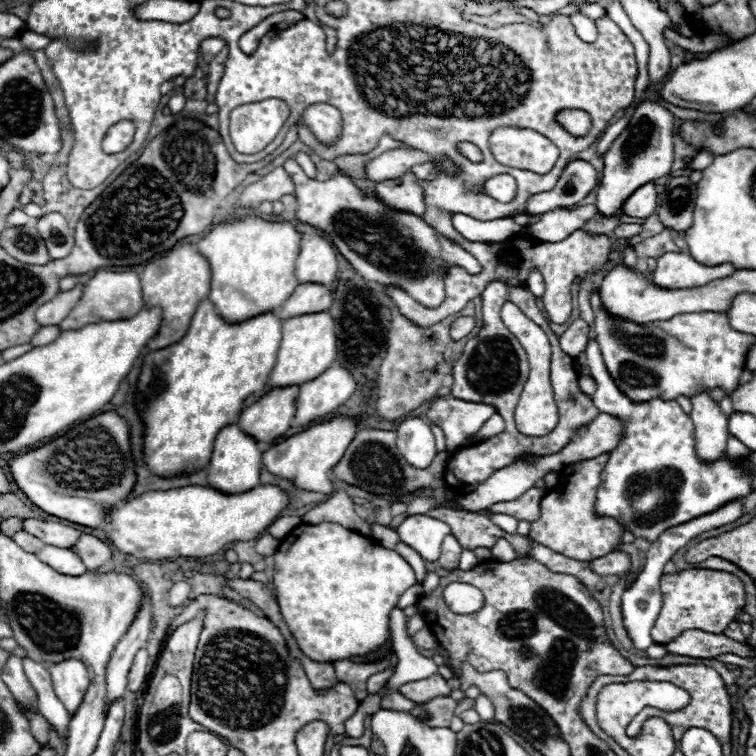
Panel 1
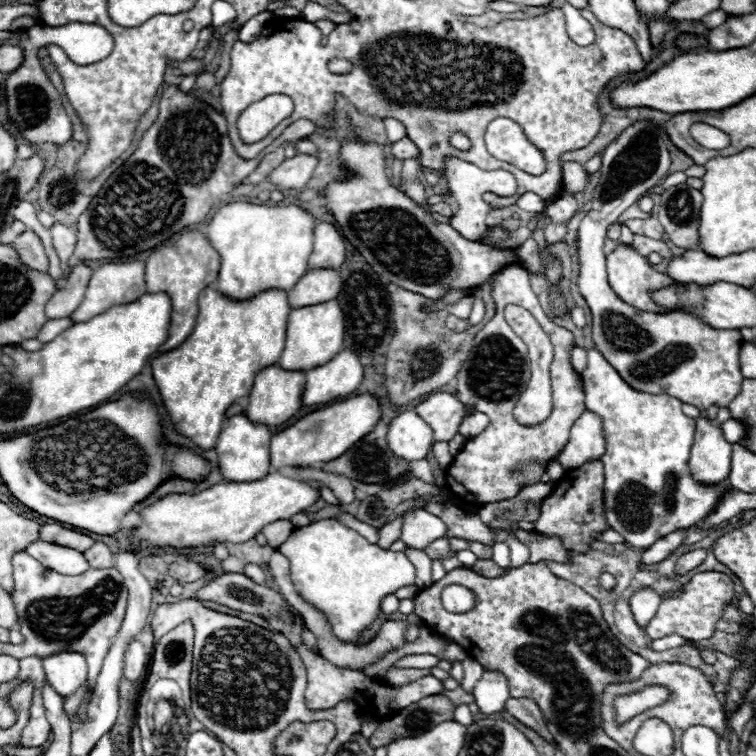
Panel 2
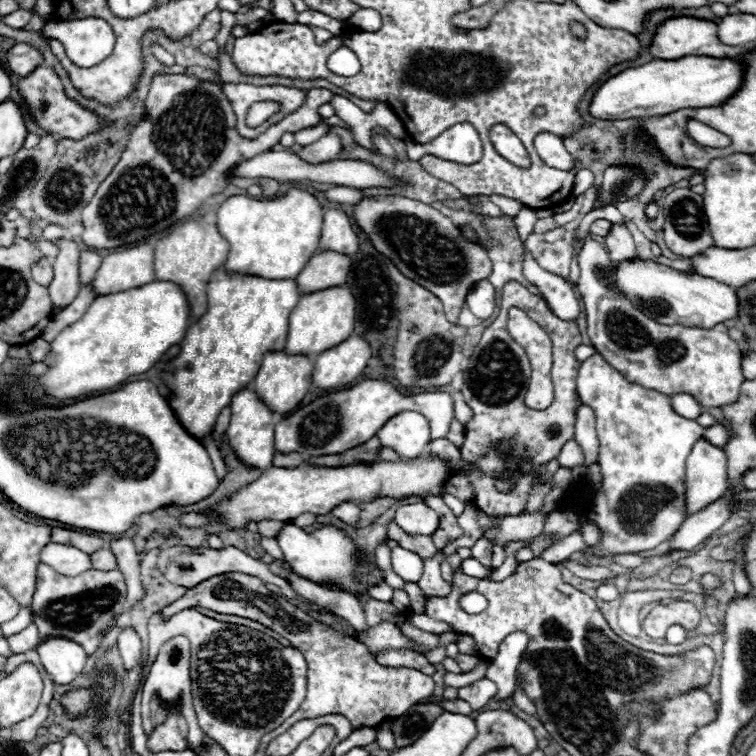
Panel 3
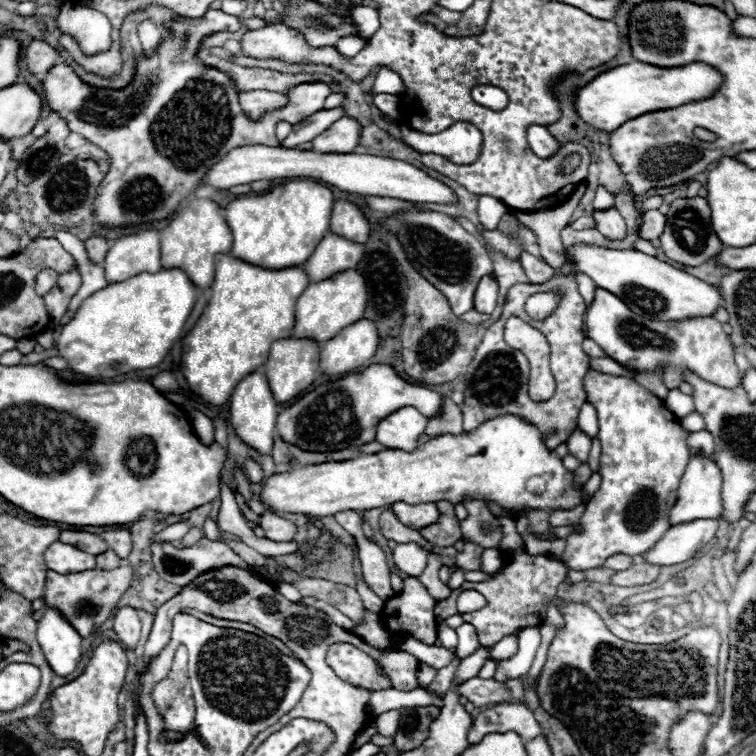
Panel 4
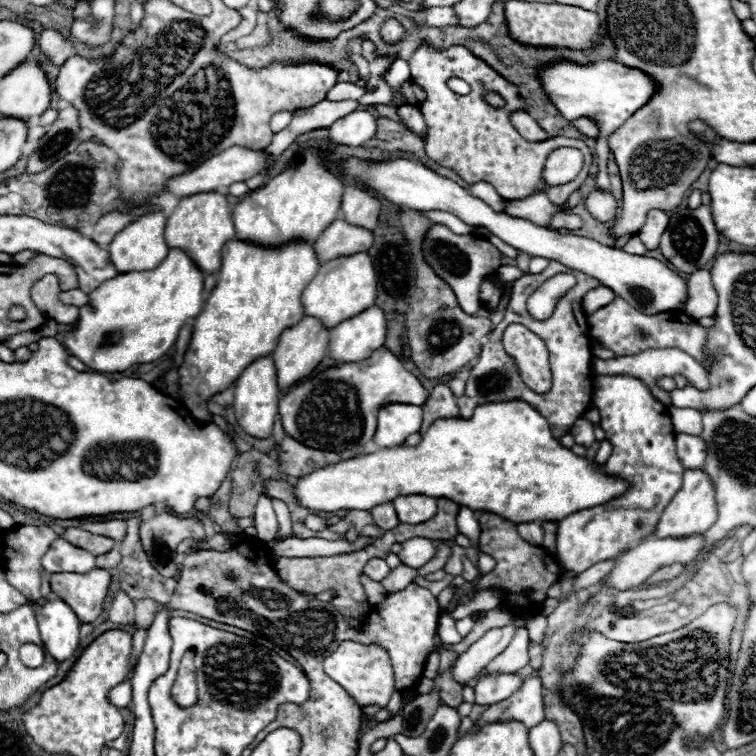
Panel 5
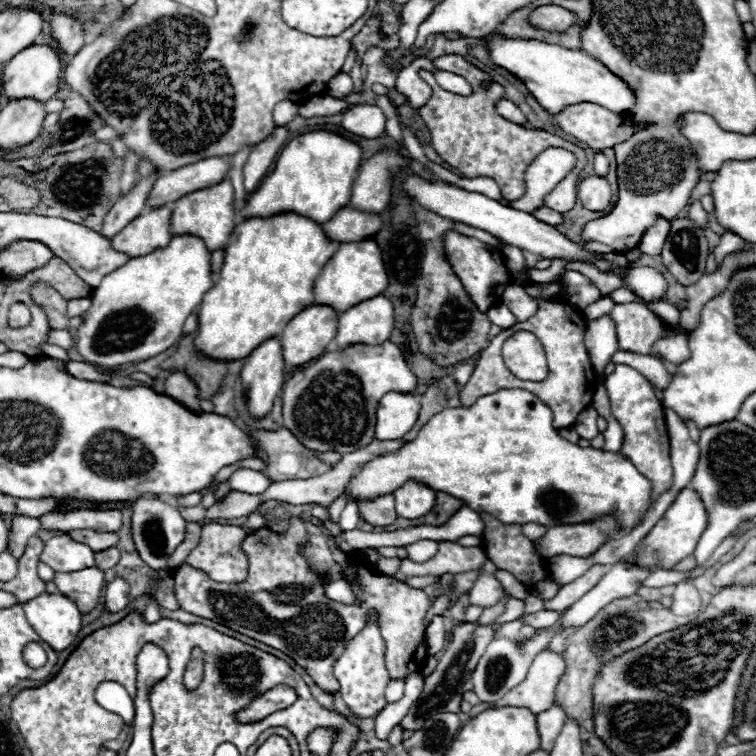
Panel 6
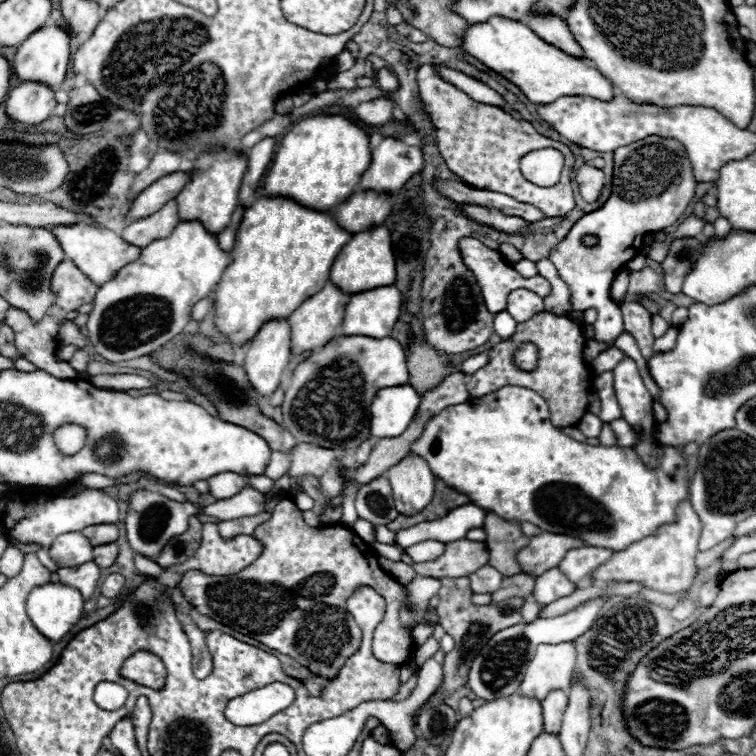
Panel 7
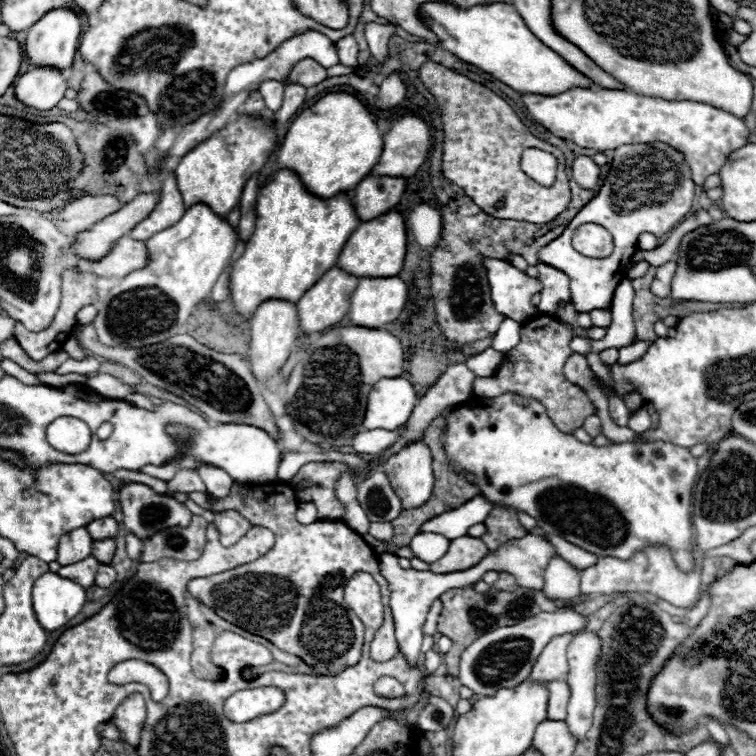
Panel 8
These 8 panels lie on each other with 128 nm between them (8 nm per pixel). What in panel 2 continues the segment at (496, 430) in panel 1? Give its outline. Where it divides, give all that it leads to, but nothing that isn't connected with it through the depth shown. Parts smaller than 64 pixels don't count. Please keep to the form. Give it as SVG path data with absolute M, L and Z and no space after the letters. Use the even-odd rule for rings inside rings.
M472 412L460 426L460 434L468 440L468 438L474 438L478 434L482 434L486 430L486 426L490 424L490 418L482 412Z

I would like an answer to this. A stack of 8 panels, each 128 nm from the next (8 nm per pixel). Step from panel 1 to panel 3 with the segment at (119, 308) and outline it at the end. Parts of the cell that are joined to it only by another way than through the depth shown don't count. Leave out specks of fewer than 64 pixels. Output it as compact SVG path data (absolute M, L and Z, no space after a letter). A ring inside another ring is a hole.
M148 242L118 250L102 260L102 266L92 280L92 288L96 296L106 296L144 286L154 280L152 266L154 246Z

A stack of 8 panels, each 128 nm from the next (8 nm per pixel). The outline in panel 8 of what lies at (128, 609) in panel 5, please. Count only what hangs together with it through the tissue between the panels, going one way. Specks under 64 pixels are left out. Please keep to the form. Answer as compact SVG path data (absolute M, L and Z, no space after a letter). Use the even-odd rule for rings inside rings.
M100 564L100 566L98 566L96 586L100 586L100 588L110 588L110 586L114 586L116 580L118 580L118 574L114 572L112 566L108 566L108 564Z

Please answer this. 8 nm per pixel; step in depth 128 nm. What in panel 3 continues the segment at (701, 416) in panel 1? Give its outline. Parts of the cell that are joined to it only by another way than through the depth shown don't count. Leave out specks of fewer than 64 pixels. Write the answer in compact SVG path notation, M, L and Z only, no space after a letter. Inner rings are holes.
M700 438L686 460L686 508L694 514L728 492L724 450Z

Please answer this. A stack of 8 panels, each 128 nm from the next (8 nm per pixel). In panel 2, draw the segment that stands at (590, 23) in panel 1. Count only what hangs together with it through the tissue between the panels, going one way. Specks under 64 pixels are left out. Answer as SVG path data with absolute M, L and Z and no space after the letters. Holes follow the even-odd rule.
M566 3L562 10L564 10L566 29L570 38L582 46L592 44L595 39L594 30L592 30L592 25L581 16L579 10L572 8L569 3Z

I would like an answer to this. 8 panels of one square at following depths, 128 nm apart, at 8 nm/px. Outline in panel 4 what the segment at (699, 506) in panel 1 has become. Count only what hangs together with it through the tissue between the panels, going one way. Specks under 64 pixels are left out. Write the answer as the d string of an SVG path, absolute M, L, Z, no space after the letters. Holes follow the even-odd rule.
M590 368L588 374L584 376L584 390L586 390L586 402L590 402L598 414L598 426L600 426L598 440L602 446L602 456L600 456L602 484L600 490L594 494L594 498L586 504L586 512L578 522L582 526L582 534L572 534L566 538L566 550L562 562L572 570L598 568L604 564L606 558L614 554L636 556L648 552L670 530L668 510L672 510L676 502L678 484L684 474L686 460L690 456L690 450L686 446L686 438L690 432L682 428L678 418L666 408L666 404L658 396L654 396L638 382L626 376L612 376Z

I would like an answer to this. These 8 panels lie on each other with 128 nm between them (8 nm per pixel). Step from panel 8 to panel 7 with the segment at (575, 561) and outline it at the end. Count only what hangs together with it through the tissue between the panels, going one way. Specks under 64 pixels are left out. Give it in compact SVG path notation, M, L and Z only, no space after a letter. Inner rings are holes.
M584 546L584 548L576 548L576 550L568 550L566 556L560 562L560 572L564 572L572 582L580 582L584 580L592 570L596 570L596 566L604 564L608 558L612 558L614 550L608 548L592 548L592 546Z

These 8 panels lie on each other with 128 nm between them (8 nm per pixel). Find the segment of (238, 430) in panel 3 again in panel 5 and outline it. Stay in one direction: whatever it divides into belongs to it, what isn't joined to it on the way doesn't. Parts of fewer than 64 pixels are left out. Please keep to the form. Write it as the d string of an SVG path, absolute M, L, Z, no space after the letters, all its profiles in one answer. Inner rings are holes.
M272 356L258 358L252 362L236 380L234 384L234 416L240 428L254 436L254 438L268 438L272 434L272 426L278 418L278 400L280 400L280 388L276 382L276 366L272 362Z

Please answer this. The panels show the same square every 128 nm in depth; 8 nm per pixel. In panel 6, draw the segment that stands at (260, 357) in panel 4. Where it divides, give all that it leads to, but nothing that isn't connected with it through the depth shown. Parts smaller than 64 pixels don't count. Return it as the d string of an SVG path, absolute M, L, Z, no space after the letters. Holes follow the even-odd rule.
M278 214L268 220L250 218L242 224L236 224L234 234L228 240L224 264L220 276L208 294L204 294L204 302L198 308L198 334L194 340L196 352L214 358L214 360L242 360L252 354L264 340L280 336L284 326L306 306L312 304L312 284L314 278L322 272L328 258L340 248L338 242L330 242L322 228L308 218L298 214ZM174 372L168 380L166 380L166 396L178 400L180 404L184 404L186 408L190 408L192 412L202 412L200 408L200 390L196 386L196 382L186 374L186 372Z

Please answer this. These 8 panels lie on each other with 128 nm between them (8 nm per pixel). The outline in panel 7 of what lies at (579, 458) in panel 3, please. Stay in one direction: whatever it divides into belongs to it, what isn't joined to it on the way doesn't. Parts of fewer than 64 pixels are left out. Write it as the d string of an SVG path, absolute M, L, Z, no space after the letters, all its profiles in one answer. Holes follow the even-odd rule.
M586 412L584 418L578 422L578 428L580 432L586 436L586 438L596 438L600 434L600 428L602 428L602 420L598 416L594 416L592 412Z

